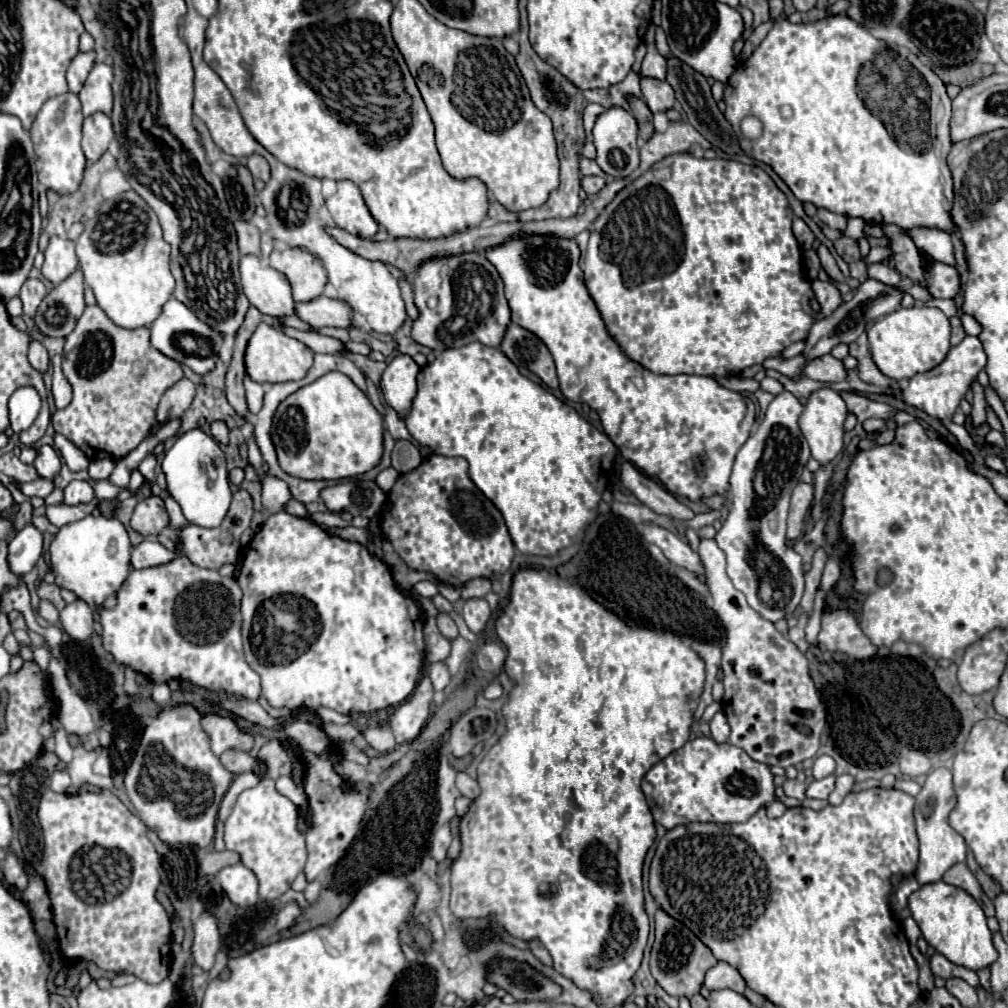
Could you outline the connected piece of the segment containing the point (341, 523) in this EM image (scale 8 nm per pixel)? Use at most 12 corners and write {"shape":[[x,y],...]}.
{"shape":[[329,511],[311,514],[311,519],[327,528],[350,525],[339,514]]}

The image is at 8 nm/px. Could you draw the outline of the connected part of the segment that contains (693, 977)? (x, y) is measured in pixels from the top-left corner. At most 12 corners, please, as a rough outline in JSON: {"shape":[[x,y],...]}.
{"shape":[[664,910],[650,970],[670,996],[692,998],[718,962]]}

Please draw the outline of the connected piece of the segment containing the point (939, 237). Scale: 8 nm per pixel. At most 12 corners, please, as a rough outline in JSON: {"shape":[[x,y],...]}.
{"shape":[[908,230],[918,250],[956,264],[952,238],[942,230]]}

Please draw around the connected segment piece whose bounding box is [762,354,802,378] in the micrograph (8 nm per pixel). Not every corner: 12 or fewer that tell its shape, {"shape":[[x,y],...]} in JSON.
{"shape":[[802,354],[766,360],[762,366],[796,378],[802,374]]}

